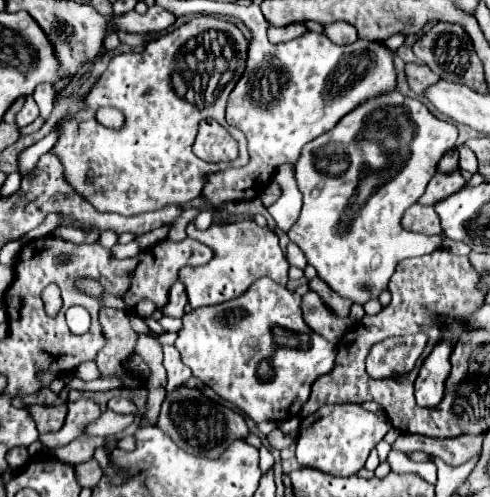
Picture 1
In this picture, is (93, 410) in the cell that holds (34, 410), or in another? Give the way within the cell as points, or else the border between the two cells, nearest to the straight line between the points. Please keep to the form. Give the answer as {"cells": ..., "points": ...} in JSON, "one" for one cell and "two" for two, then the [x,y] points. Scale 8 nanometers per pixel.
{"cells":"two","points":[[39,434],[56,433],[58,432],[58,430],[61,430],[61,427],[64,425],[67,416],[66,401]]}

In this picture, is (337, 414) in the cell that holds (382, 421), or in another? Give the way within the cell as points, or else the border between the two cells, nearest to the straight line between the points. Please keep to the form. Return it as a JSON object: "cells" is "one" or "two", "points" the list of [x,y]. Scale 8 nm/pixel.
{"cells":"one","points":[[356,425]]}

